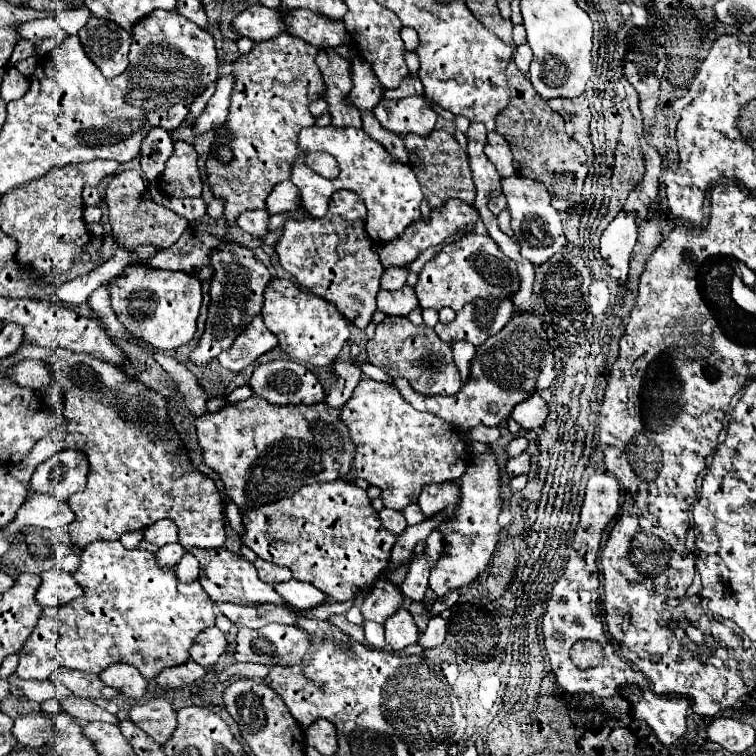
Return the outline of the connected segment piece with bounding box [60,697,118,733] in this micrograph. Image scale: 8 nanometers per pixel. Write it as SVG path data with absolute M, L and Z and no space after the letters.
M66 697L66 699L60 699L60 705L62 709L70 715L70 717L76 717L76 719L82 722L81 726L84 733L84 725L88 723L94 723L94 721L100 721L100 723L118 723L118 717L100 709L98 705L94 705L90 699L80 699L80 697Z

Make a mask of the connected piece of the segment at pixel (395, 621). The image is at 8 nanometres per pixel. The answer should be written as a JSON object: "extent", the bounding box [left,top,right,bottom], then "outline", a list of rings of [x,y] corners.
{"extent":[386,609,418,651],"outline":[[[406,609],[396,611],[388,621],[386,621],[386,643],[394,651],[402,651],[404,647],[416,643],[418,639],[418,627],[412,619],[412,615]]]}

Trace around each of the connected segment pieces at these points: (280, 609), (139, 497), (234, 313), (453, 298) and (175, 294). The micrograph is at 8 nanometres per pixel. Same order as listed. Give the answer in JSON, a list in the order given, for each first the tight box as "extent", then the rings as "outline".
[{"extent":[218,603,298,629],"outline":[[[218,603],[218,609],[236,625],[248,627],[248,629],[260,629],[268,623],[284,623],[284,625],[296,625],[298,615],[288,605],[236,605],[236,603]]]},{"extent":[28,349,226,547],"outline":[[[56,349],[56,355],[48,359],[48,363],[54,367],[54,383],[64,391],[64,411],[60,415],[64,415],[68,423],[40,439],[28,457],[52,457],[58,449],[64,447],[86,453],[90,461],[88,487],[68,499],[70,509],[76,513],[74,523],[68,525],[72,543],[76,547],[86,547],[98,539],[116,541],[128,531],[142,531],[160,519],[172,519],[180,529],[180,543],[184,547],[222,547],[226,541],[226,521],[220,491],[216,483],[202,475],[188,457],[190,453],[170,421],[168,399],[162,393],[146,387],[138,377],[128,375],[120,367],[104,363],[86,353]]]},{"extent":[190,239,270,365],"outline":[[[222,239],[222,243],[212,251],[210,265],[214,267],[212,283],[210,283],[210,309],[206,319],[204,335],[198,343],[198,347],[190,353],[190,359],[196,365],[206,365],[214,357],[218,357],[222,351],[230,349],[232,341],[252,323],[256,315],[262,311],[264,303],[264,287],[270,281],[270,273],[266,265],[254,255],[254,251],[246,245],[240,245],[232,239]]]},{"extent":[414,233,520,311],"outline":[[[468,233],[456,243],[446,245],[424,265],[414,289],[422,309],[432,307],[440,311],[442,307],[452,307],[454,311],[458,311],[464,305],[476,303],[478,299],[512,297],[520,289],[520,275],[516,263],[500,251],[500,247],[490,235]]]},{"extent":[110,265,202,349],"outline":[[[144,265],[130,267],[126,277],[110,285],[112,309],[120,323],[136,337],[158,349],[178,349],[196,333],[196,319],[202,305],[202,285],[182,271],[148,271]]]}]

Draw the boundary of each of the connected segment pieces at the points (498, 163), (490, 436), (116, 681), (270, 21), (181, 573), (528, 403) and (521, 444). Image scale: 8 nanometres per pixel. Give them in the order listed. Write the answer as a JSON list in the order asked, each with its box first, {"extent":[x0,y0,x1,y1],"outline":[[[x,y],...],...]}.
[{"extent":[484,131,516,177],"outline":[[[496,131],[488,133],[488,143],[484,147],[484,153],[494,163],[496,171],[500,173],[500,177],[510,177],[510,175],[516,173],[514,167],[512,167],[510,145],[508,145],[508,141],[500,133],[496,133]]]},{"extent":[470,425,500,443],"outline":[[[476,425],[476,429],[470,429],[470,437],[474,441],[482,441],[482,443],[496,443],[500,437],[498,427],[484,427],[484,425]]]},{"extent":[100,665,148,699],"outline":[[[112,665],[100,673],[100,679],[130,699],[142,699],[146,695],[148,681],[132,665]]]},{"extent":[230,5,284,43],"outline":[[[252,5],[246,11],[238,13],[230,27],[240,37],[248,37],[254,43],[268,41],[280,33],[284,33],[284,23],[280,19],[280,9],[268,9],[264,5]]]},{"extent":[176,555,198,583],"outline":[[[192,555],[182,557],[182,561],[176,565],[176,577],[182,583],[194,583],[198,579],[198,561]]]},{"extent":[510,393,548,429],"outline":[[[534,393],[534,395],[528,397],[526,401],[518,403],[518,405],[512,409],[510,417],[512,417],[522,429],[536,429],[536,427],[544,425],[546,417],[548,417],[548,407],[546,407],[546,403],[542,401],[542,397]]]},{"extent":[506,437,528,457],"outline":[[[516,437],[514,441],[510,441],[510,443],[506,445],[506,455],[508,455],[508,457],[516,457],[516,455],[524,453],[526,447],[528,447],[526,437]]]}]

